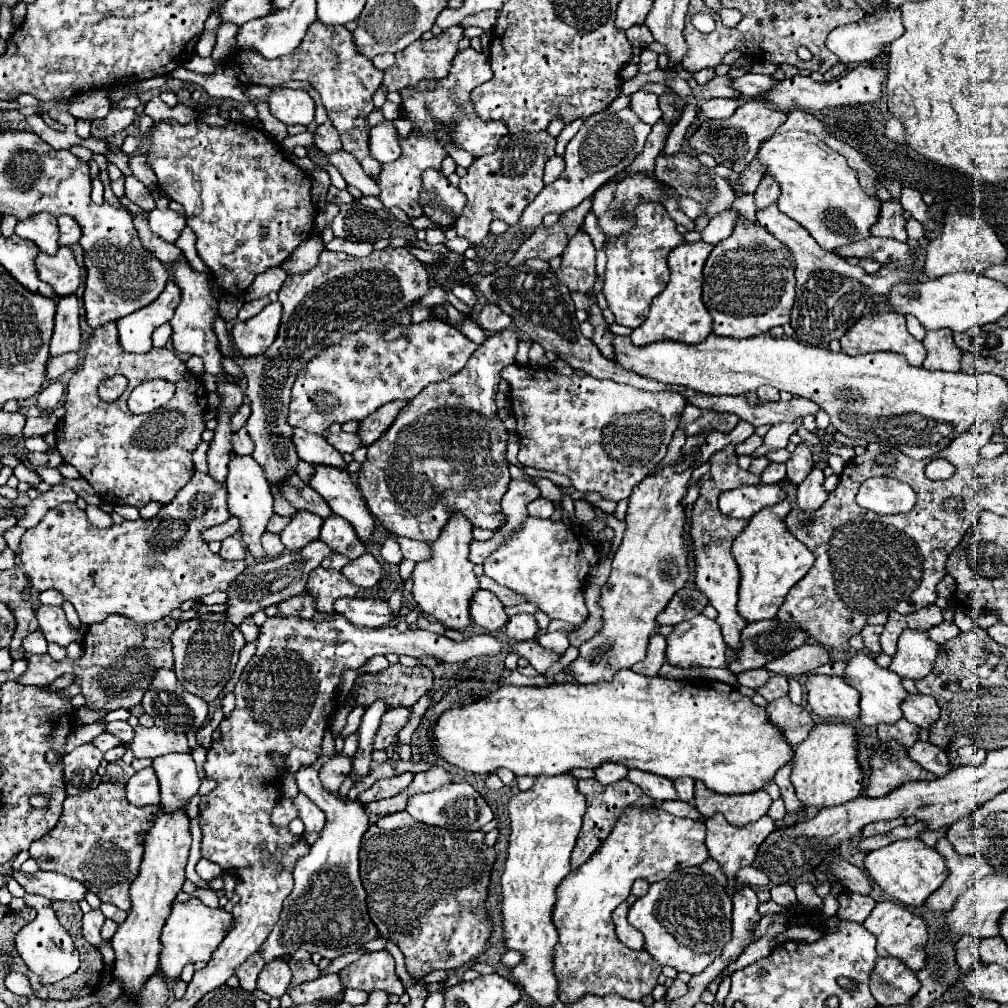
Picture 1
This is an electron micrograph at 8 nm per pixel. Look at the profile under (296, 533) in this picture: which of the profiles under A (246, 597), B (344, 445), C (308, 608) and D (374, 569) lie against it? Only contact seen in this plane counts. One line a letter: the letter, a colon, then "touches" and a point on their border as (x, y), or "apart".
A: touches (305, 546)
B: apart
C: apart
D: apart

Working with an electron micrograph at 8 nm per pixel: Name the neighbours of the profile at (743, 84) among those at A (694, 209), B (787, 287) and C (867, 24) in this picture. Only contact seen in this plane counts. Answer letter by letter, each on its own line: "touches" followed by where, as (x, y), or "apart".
A: apart
B: apart
C: apart

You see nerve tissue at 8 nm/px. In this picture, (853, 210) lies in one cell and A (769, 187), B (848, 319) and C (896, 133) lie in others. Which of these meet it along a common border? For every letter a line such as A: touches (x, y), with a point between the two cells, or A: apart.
A: touches (777, 185)
B: touches (803, 227)
C: apart

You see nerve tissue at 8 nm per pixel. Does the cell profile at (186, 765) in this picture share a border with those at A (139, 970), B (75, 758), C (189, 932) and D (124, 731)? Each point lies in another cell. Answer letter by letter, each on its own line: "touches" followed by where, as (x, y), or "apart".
A: touches (171, 812)
B: apart
C: apart
D: apart

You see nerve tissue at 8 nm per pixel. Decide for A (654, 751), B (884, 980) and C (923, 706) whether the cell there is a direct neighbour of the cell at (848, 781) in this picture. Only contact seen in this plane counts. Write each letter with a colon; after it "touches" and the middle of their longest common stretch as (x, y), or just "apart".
A: touches (792, 755)
B: apart
C: apart

